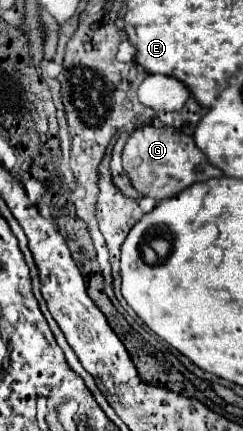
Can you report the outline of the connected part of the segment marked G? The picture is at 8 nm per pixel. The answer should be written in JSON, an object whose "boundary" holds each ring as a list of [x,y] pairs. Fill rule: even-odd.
{"boundary":[[[144,125],[136,129],[122,151],[122,167],[130,177],[132,187],[142,197],[152,197],[156,203],[174,197],[176,193],[184,191],[186,187],[194,185],[196,181],[208,181],[218,179],[222,175],[220,169],[212,167],[208,159],[196,149],[194,139],[184,135],[182,131],[174,127],[156,127],[156,125]]]}

